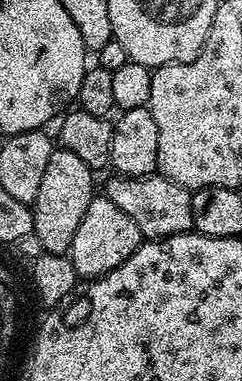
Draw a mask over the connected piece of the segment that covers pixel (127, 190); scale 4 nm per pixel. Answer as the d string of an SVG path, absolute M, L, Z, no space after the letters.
M153 174L151 176L122 176L111 177L106 195L122 214L127 214L134 226L138 226L144 240L161 240L174 234L193 231L192 227L192 192L173 180Z

